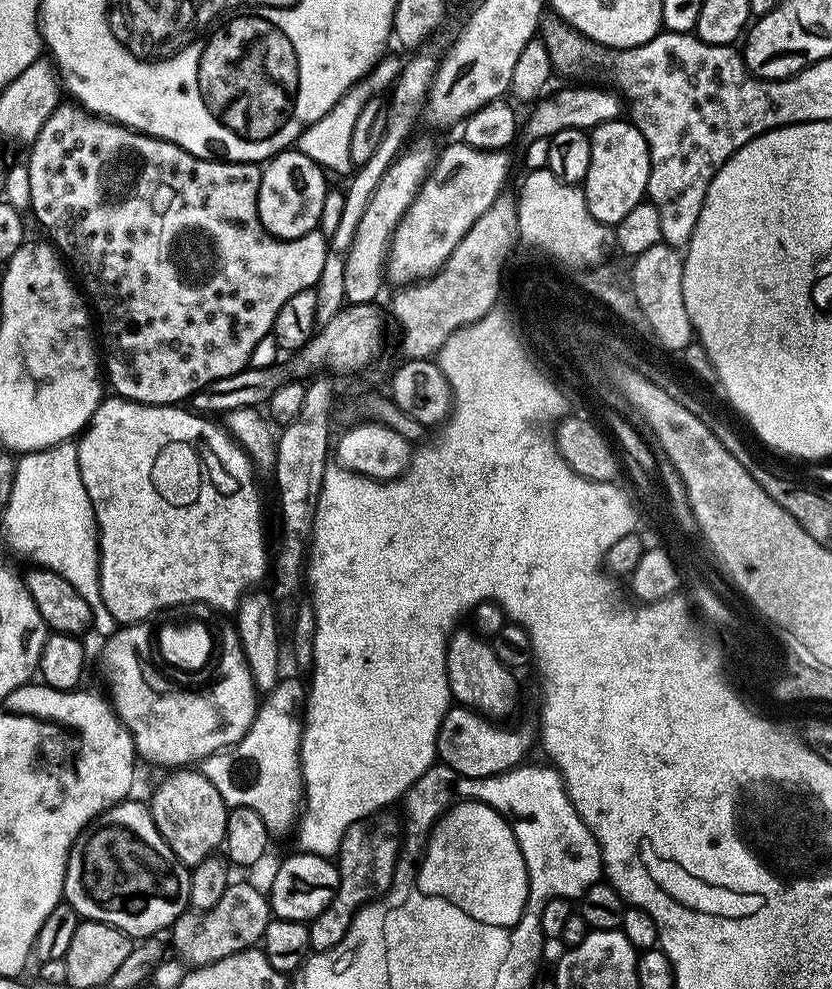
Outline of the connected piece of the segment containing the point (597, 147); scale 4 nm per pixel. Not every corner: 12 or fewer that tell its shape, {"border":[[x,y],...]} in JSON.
{"border":[[621,118],[591,129],[582,185],[609,226],[645,199],[648,143]]}

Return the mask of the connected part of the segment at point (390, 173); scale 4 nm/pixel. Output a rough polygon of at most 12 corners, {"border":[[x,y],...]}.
{"border":[[409,143],[382,174],[345,256],[346,301],[386,284],[388,248],[437,149]]}

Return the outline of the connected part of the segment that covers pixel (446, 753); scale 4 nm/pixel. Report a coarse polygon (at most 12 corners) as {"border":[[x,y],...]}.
{"border":[[449,707],[439,763],[457,777],[497,776],[525,763],[524,728]]}

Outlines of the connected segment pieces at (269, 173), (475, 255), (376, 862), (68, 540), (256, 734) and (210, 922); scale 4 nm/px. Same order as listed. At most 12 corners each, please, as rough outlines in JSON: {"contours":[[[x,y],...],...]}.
{"contours":[[[299,150],[263,165],[258,218],[297,240],[321,227],[325,169]],[[502,194],[432,276],[395,289],[409,360],[435,357],[492,303],[520,236]],[[372,810],[340,843],[336,897],[308,924],[325,952],[392,887],[402,820]],[[76,444],[16,460],[8,540],[90,606],[101,637],[100,538]],[[282,678],[199,771],[269,833],[302,806],[306,688]],[[229,883],[218,906],[189,910],[171,926],[192,968],[264,939],[270,900]]]}

